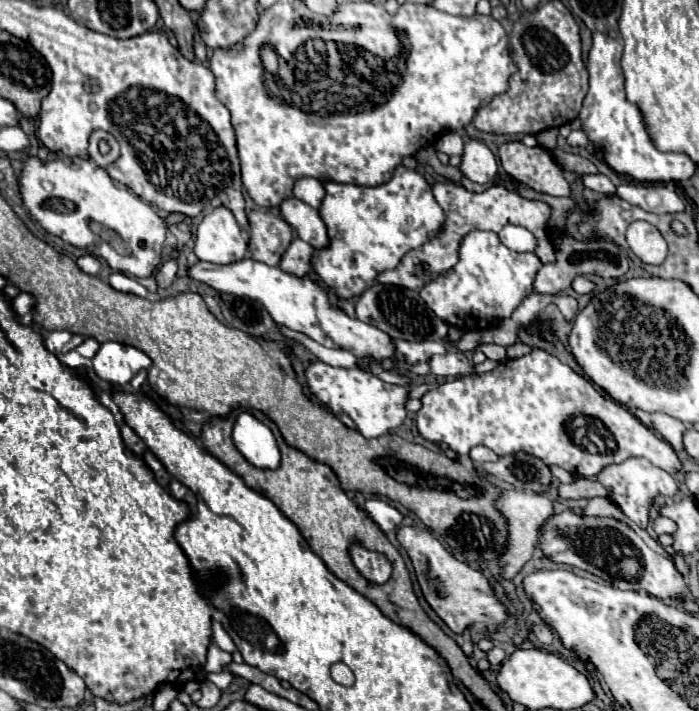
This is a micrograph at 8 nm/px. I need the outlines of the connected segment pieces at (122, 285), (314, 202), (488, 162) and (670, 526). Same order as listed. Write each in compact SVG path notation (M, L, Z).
M113 272L109 276L109 284L119 290L119 292L127 292L127 294L137 294L141 298L147 298L149 296L149 290L145 286L141 286L135 278L123 274L123 272Z
M301 178L295 182L295 196L313 208L319 208L325 198L323 182L315 178Z
M469 140L465 144L465 152L463 152L463 160L459 168L469 180L479 184L487 184L495 180L499 172L495 154L479 140Z
M657 516L657 518L653 520L653 530L655 530L657 534L671 534L671 532L675 532L675 524L673 524L673 520L669 520L669 518Z

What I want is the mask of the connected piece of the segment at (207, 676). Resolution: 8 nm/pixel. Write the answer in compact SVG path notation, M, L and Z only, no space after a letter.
M203 672L203 674L201 674L201 678L203 678L203 680L213 682L213 684L215 684L215 686L219 686L221 690L225 690L225 688L233 682L233 676L231 676L229 672L217 672L217 674L213 674L213 672Z

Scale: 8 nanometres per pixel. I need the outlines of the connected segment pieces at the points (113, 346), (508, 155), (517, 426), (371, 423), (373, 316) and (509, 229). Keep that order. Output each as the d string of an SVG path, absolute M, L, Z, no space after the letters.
M103 342L93 358L95 374L113 386L127 386L139 370L149 366L151 360L147 354L119 342Z
M505 142L499 146L501 168L519 184L551 196L569 196L569 184L555 164L549 150L527 148L521 142Z
M533 350L515 360L503 360L491 372L477 376L461 376L447 380L445 384L429 390L421 398L423 406L417 412L417 428L423 438L431 442L445 442L457 454L469 454L477 444L491 448L497 456L507 456L513 452L527 452L541 458L545 464L557 464L563 470L593 478L609 464L625 462L627 458L641 456L663 468L665 472L681 470L677 454L673 448L659 440L635 414L631 414L621 404L603 398L589 380L571 370L559 358L551 356L545 350Z
M363 356L361 362L363 364L355 366L355 368L333 368L333 366L317 360L305 368L305 378L307 378L309 392L315 394L317 400L323 402L333 414L341 414L341 412L347 414L365 438L379 438L385 432L403 424L403 420L407 416L403 404L409 398L409 388L387 384L381 378L377 378L375 374L371 374L365 366L367 362L377 362L371 356Z
M373 284L367 288L357 304L355 304L357 318L381 328L391 338L399 340L443 340L447 338L447 324L439 320L433 310L427 308L427 304L421 300L417 290L399 288L399 286L385 286L385 284Z
M509 224L499 232L501 242L515 252L533 252L537 248L537 238L523 226Z

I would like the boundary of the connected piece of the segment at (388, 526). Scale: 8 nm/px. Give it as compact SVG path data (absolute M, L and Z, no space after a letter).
M371 498L363 504L363 512L383 530L383 532L389 532L389 530L395 530L403 516L397 508L393 508L391 504L383 502L383 500L377 500L377 498Z

